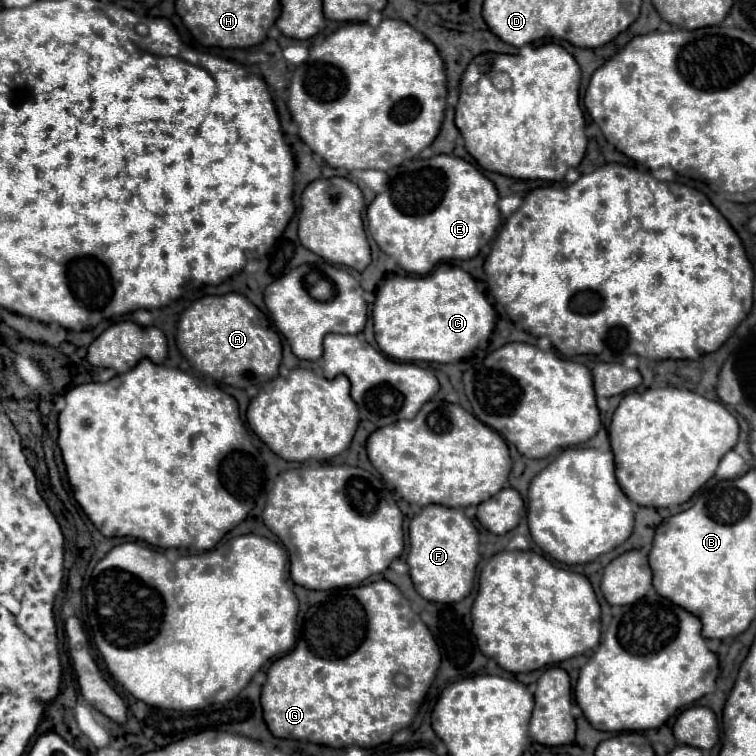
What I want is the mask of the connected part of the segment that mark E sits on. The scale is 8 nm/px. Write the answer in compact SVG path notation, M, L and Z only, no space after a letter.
M434 155L430 159L410 159L392 171L386 191L376 195L368 205L368 229L378 247L392 257L404 271L426 275L432 267L446 259L472 259L478 255L496 233L500 225L500 211L496 207L498 191L494 183L484 177L474 165L452 155Z

